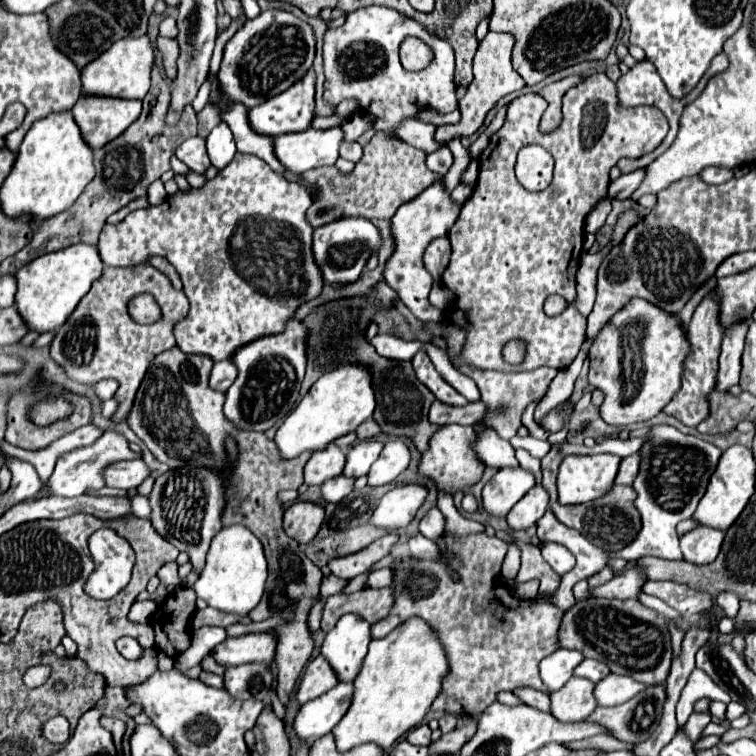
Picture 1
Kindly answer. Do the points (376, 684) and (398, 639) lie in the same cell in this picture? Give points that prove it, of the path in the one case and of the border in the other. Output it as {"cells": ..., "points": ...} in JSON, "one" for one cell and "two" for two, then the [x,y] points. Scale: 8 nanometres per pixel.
{"cells":"one","points":[[397,665]]}

